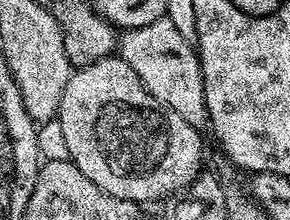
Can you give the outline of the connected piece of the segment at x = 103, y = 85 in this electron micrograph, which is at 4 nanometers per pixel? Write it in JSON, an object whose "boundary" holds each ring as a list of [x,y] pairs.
{"boundary":[[[112,56],[102,58],[88,66],[78,67],[72,73],[69,84],[61,96],[57,115],[59,134],[63,137],[66,157],[75,163],[97,188],[117,196],[121,200],[155,202],[166,200],[172,194],[183,190],[201,172],[203,162],[203,138],[196,127],[190,126],[177,112],[154,101],[145,84],[129,68],[125,59]]]}

